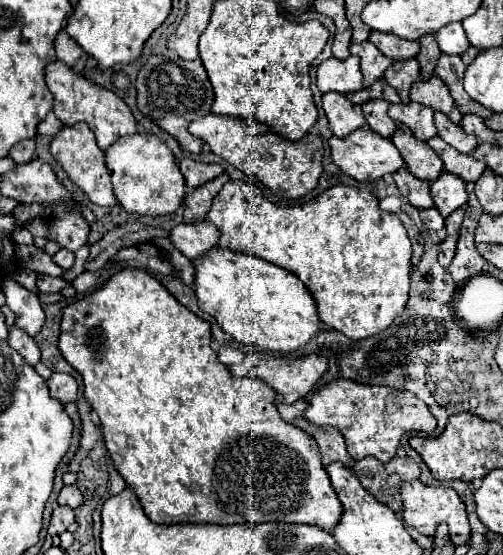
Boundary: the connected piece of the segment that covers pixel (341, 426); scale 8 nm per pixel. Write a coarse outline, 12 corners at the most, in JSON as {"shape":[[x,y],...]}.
{"shape":[[333,379],[305,417],[387,463],[437,421],[409,391]]}

